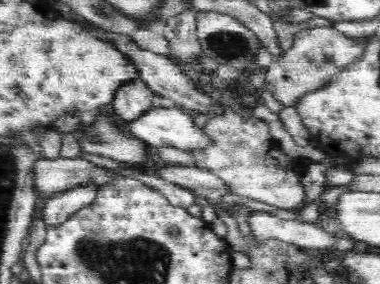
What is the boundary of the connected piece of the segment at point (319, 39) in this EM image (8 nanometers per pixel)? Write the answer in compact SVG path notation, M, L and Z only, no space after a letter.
M334 27L305 31L294 38L292 47L284 51L280 58L272 59L265 80L268 80L273 97L278 102L285 107L293 106L294 101L299 100L310 89L326 86L326 82L330 82L339 70L344 70L351 62L358 62L358 58L362 58L363 50L362 41L346 39L346 36Z

